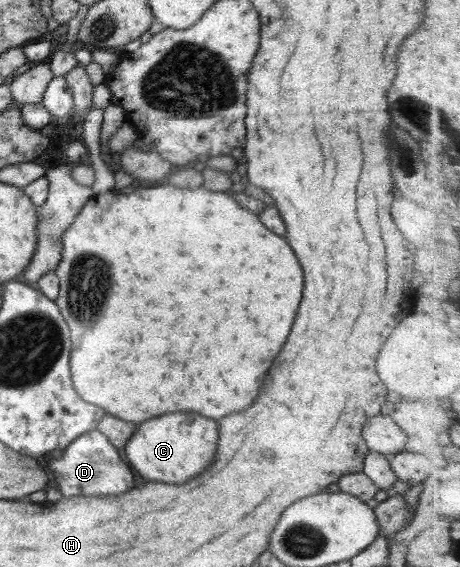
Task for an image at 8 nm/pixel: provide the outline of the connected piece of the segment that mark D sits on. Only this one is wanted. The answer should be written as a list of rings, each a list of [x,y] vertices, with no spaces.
[[[97,428],[79,436],[67,449],[47,458],[47,468],[55,475],[55,486],[63,496],[113,496],[133,488],[139,482],[131,473],[128,462],[119,456],[117,448]]]

